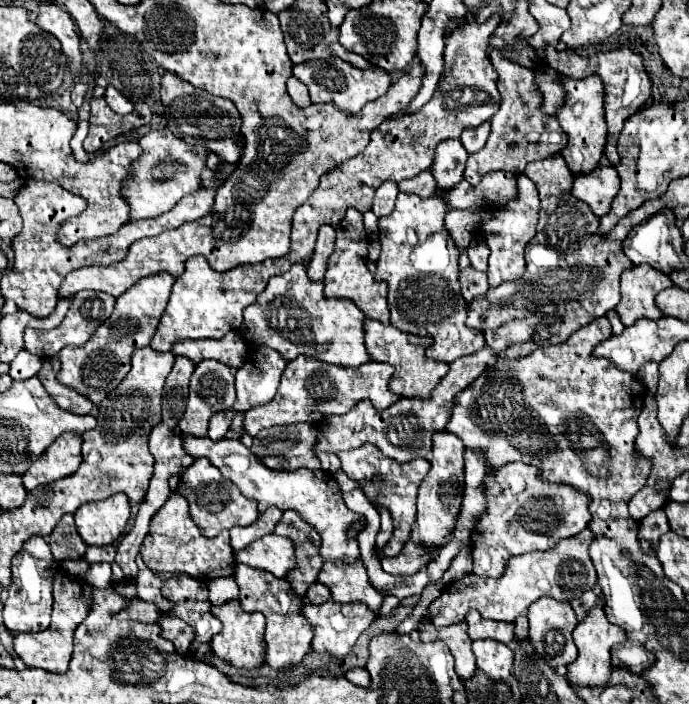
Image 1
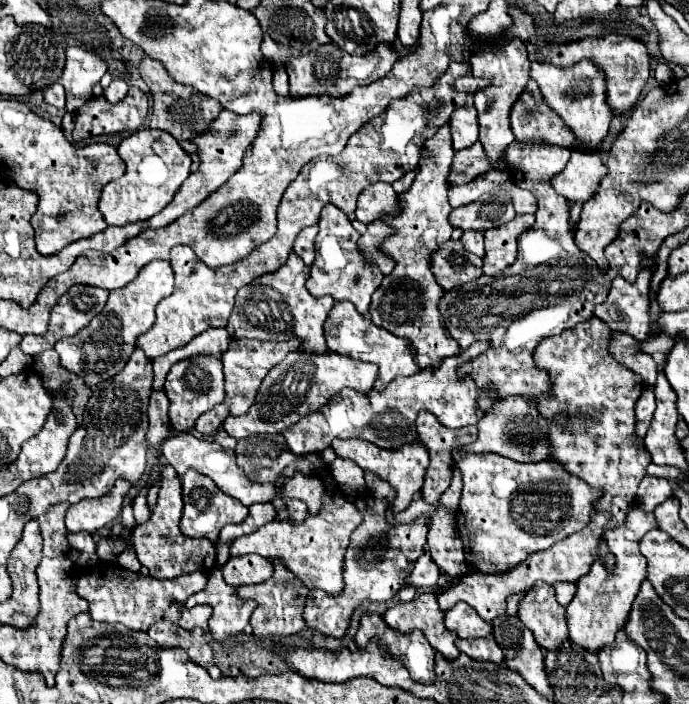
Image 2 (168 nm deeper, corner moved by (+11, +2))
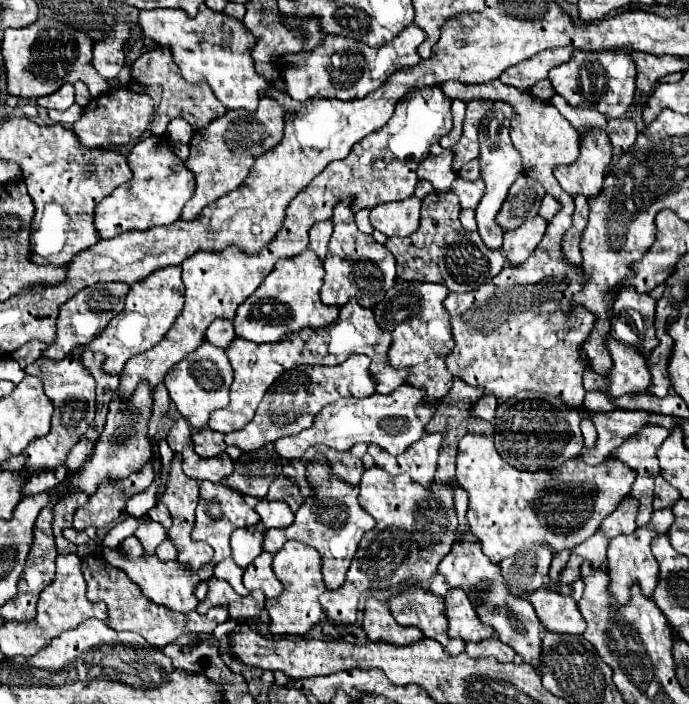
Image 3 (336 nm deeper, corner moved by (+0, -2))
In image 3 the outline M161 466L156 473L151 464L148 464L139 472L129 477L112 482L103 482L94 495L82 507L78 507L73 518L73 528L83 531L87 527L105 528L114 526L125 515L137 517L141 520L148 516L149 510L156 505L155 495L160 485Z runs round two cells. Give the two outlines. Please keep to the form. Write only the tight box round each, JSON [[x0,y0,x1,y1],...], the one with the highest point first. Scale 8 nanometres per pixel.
[[73,464,154,531],[126,466,161,520]]

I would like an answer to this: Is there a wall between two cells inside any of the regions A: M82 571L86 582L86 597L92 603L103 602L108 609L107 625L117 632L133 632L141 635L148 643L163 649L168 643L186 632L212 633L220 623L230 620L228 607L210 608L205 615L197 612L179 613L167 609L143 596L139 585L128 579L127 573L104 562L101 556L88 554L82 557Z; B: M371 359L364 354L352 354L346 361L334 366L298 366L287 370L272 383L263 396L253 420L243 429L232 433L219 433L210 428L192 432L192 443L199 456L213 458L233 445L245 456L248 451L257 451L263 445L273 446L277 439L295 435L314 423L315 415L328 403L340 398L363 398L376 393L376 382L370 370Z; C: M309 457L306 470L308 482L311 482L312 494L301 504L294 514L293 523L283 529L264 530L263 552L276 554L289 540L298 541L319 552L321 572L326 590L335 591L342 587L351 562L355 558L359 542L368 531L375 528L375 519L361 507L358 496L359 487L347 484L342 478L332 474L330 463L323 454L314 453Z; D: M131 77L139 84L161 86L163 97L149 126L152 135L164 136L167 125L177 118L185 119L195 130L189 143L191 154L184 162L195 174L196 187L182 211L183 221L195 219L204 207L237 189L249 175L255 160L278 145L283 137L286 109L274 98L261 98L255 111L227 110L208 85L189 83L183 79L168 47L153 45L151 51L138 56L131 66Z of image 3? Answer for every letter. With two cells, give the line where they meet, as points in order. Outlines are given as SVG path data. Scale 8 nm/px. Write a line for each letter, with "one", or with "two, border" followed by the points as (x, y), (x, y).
A: one
B: one
C: one
D: two, border (227, 110), (206, 126), (195, 131)

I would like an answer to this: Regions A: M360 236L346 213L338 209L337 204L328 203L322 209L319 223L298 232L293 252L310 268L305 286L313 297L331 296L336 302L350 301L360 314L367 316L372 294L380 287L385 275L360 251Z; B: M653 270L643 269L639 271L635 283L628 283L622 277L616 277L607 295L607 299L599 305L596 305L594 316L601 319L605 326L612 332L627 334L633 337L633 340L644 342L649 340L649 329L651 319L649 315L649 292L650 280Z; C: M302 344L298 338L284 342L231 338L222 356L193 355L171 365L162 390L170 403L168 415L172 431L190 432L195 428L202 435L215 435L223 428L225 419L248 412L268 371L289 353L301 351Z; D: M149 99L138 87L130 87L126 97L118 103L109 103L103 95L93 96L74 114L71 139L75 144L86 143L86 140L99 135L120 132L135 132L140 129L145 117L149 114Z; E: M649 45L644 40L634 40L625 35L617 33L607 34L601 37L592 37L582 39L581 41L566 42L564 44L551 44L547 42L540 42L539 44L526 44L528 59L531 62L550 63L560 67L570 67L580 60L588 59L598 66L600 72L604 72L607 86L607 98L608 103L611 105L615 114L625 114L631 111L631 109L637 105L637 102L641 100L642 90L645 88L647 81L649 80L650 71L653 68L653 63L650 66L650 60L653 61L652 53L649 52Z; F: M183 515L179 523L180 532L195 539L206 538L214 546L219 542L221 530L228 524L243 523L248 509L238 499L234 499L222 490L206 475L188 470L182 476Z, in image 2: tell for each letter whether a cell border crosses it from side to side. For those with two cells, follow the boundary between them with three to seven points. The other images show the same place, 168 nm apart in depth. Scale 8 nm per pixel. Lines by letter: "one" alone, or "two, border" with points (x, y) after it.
A: two, border (317, 223), (318, 230), (314, 237), (314, 258), (309, 266)
B: one
C: two, border (219, 356), (224, 378), (223, 400), (209, 410), (206, 410), (195, 421), (195, 427)
D: one
E: one
F: one

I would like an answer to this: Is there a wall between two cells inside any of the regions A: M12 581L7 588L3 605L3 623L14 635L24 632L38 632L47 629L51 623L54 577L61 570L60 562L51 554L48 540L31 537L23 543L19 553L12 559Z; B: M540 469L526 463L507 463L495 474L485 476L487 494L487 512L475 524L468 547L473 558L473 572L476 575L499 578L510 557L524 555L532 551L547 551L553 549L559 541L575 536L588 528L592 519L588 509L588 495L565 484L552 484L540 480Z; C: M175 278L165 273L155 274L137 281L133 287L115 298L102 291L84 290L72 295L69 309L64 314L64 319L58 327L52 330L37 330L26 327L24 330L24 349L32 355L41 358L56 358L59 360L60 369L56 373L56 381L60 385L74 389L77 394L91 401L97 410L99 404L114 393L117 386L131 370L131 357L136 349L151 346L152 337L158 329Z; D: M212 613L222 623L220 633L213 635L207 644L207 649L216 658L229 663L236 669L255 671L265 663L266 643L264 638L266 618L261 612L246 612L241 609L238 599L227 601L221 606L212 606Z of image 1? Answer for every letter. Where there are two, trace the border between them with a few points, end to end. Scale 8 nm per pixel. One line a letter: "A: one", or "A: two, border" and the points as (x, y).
A: one
B: one
C: two, border (116, 298), (110, 315), (92, 333), (85, 344), (80, 346), (67, 344), (54, 357)
D: one

